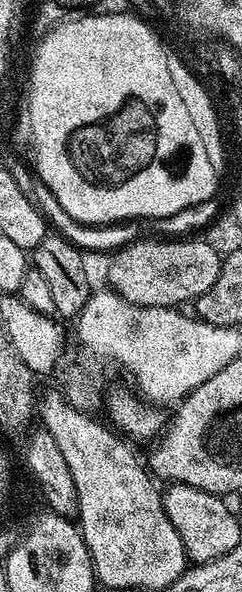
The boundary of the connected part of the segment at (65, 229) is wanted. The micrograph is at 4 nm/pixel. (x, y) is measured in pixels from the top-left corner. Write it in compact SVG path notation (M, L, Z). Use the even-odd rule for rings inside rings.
M37 186L35 188L36 189L31 192L34 203L38 210L44 214L48 223L54 228L54 231L62 238L68 239L68 241L78 249L86 251L109 250L108 252L113 252L132 242L138 241L144 235L144 232L149 234L155 233L159 236L185 236L188 235L185 234L187 232L205 227L219 212L219 206L216 203L217 200L212 198L207 201L201 201L191 208L173 213L169 217L146 219L144 223L139 220L126 220L122 223L91 225L75 221L73 217L68 216L67 212L63 211L59 202L55 200L53 194L45 187ZM143 226L146 228L145 231L143 231Z

